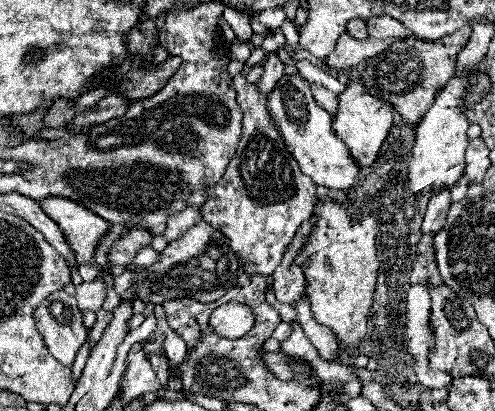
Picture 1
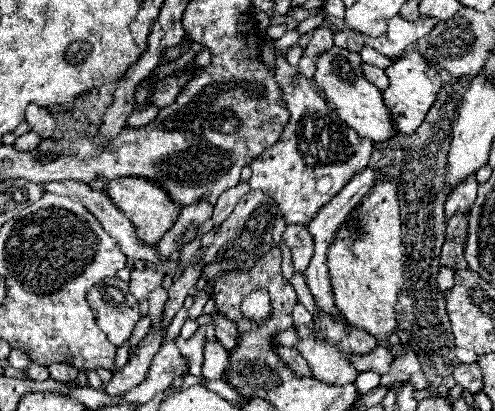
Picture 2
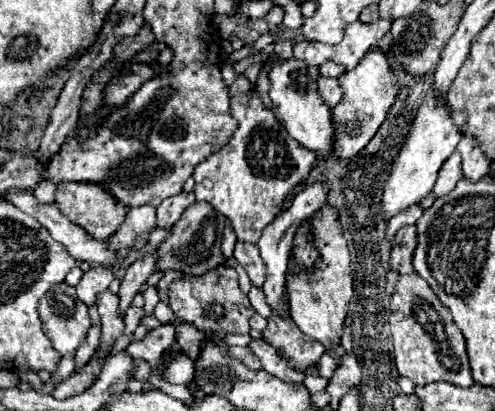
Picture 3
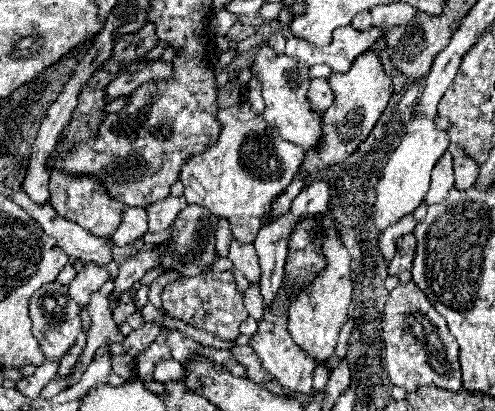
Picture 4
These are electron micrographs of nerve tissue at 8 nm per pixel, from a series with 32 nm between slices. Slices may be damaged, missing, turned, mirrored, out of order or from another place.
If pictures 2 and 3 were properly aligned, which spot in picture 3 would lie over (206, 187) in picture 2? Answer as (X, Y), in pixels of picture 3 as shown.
(148, 193)

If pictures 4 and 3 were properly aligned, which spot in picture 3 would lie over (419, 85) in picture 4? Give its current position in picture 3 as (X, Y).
(426, 75)

